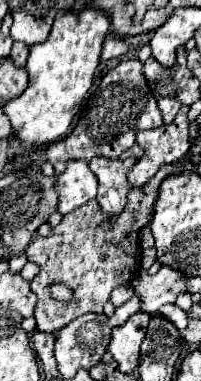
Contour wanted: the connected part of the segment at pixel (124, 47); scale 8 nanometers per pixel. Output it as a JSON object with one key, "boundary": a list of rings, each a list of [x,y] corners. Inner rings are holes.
{"boundary":[[[108,35],[104,41],[104,49],[102,49],[102,61],[106,59],[114,59],[114,57],[122,57],[128,51],[128,43],[122,37],[116,35]]]}

